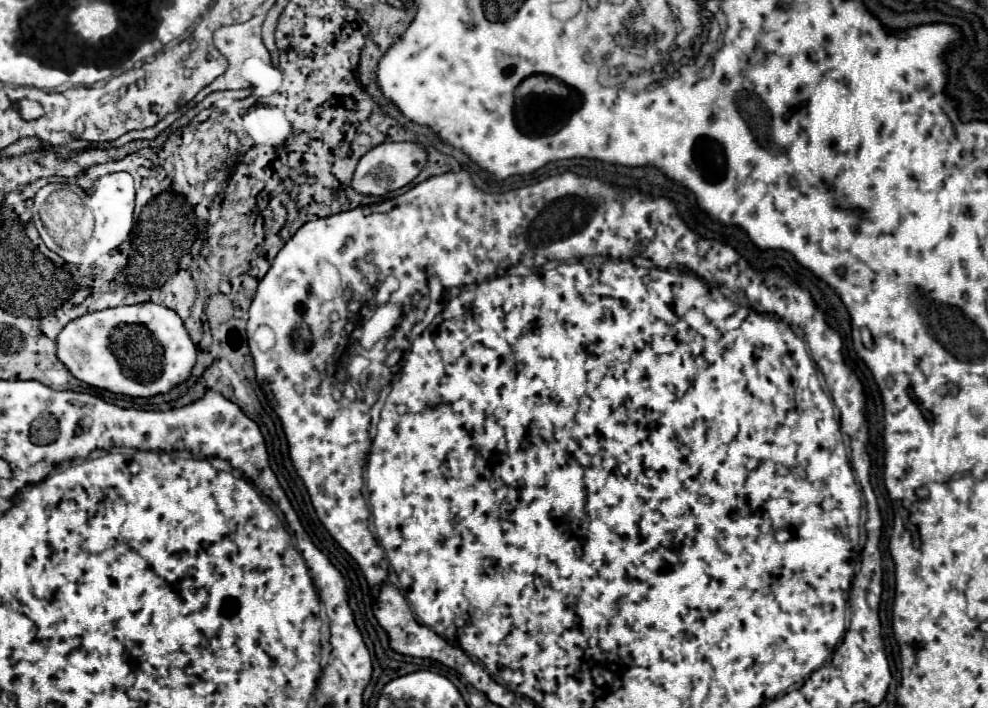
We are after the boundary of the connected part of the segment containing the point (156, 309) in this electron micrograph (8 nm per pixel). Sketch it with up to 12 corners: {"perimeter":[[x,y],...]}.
{"perimeter":[[173,309],[85,313],[57,359],[87,385],[153,397],[197,351]]}

